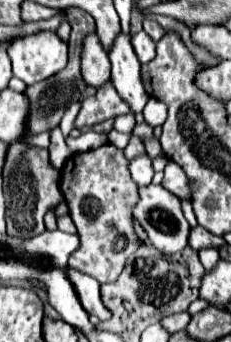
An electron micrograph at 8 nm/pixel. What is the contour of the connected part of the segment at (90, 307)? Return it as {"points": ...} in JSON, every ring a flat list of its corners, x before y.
{"points":[[67,269,67,275,71,279,71,283,75,285,75,291,79,295,81,305,85,307,85,311,89,315,99,317,101,321,107,321,109,317,109,309,101,303,101,293,99,293,99,281,89,277,89,275,81,275,75,269]]}

